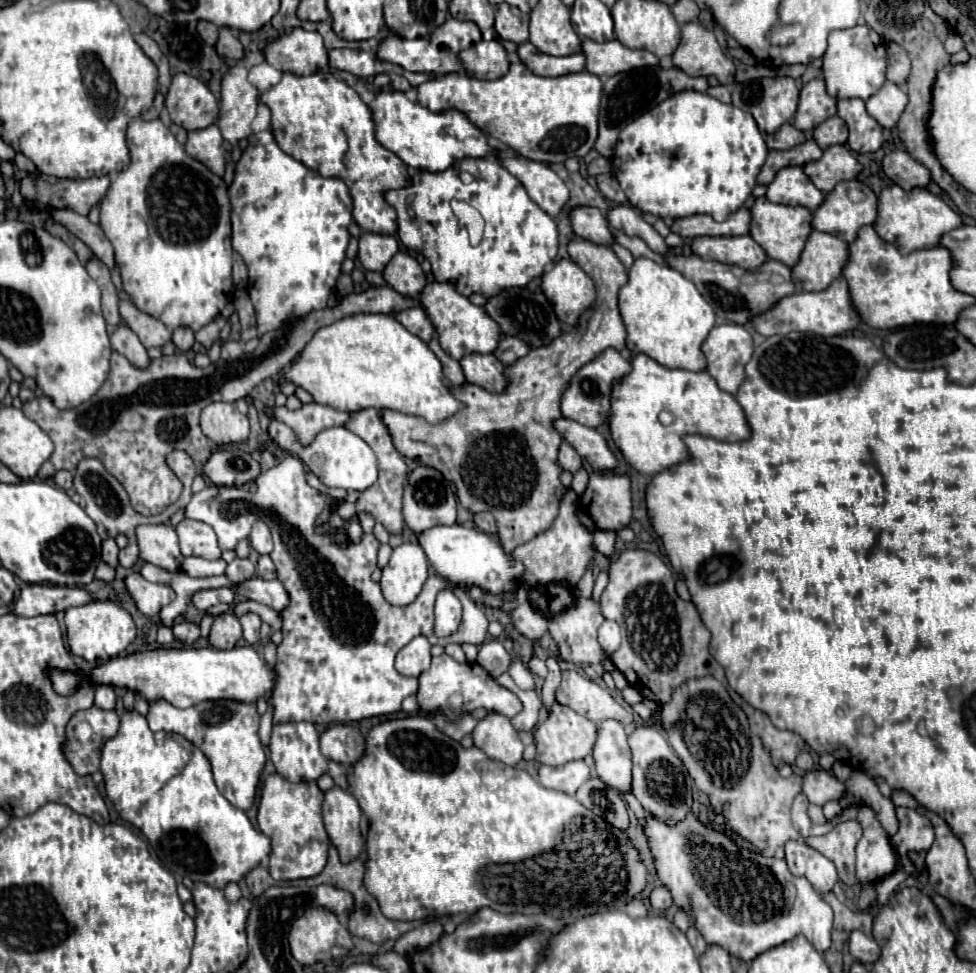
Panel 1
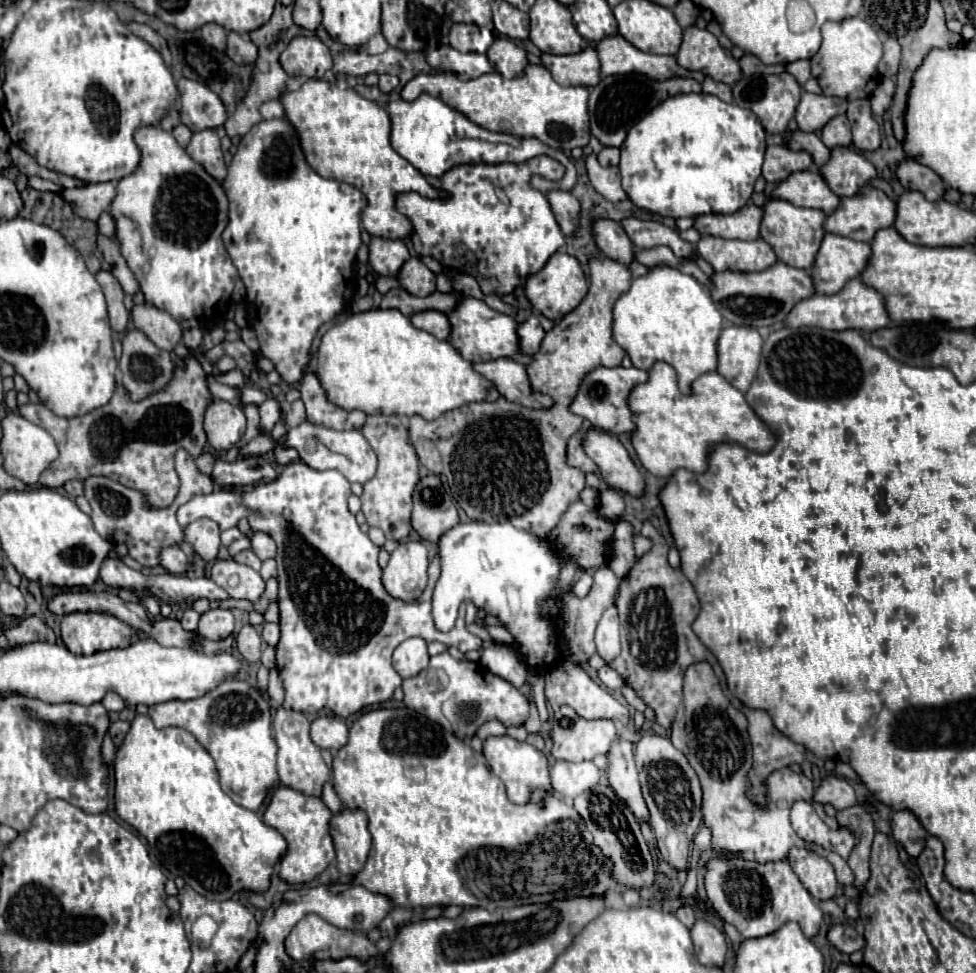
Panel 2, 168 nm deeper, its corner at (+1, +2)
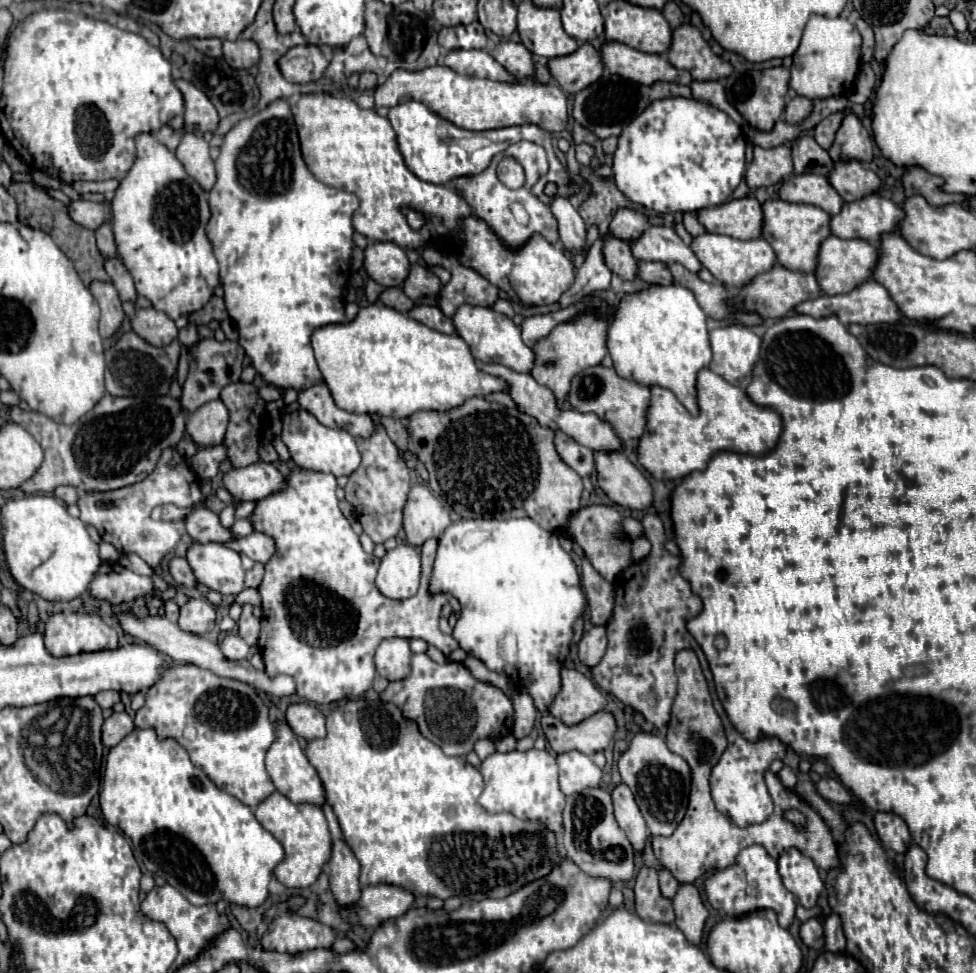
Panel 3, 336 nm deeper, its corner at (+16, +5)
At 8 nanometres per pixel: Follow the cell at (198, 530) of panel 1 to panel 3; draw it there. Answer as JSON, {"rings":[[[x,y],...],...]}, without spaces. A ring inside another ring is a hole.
{"rings":[[[198,508],[186,518],[186,530],[194,540],[200,542],[234,542],[230,528],[220,524],[220,518],[210,508]]]}

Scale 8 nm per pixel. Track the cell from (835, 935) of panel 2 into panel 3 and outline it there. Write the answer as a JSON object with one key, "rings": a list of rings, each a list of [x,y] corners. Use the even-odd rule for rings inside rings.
{"rings":[[[816,918],[806,920],[806,922],[800,926],[800,940],[802,940],[808,948],[822,950],[822,946],[824,946],[824,930],[822,930],[822,922],[816,920]]]}

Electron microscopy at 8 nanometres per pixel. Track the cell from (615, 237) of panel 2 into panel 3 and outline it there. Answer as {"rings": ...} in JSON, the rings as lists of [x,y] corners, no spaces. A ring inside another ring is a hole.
{"rings":[[[606,238],[604,242],[606,266],[622,280],[634,280],[638,274],[638,260],[634,260],[630,244],[618,238]]]}

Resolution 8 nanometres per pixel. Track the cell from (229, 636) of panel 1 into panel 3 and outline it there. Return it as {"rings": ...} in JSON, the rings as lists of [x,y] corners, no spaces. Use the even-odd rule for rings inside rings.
{"rings":[[[190,598],[182,608],[180,608],[180,618],[178,624],[184,632],[192,634],[206,634],[214,630],[216,626],[216,610],[206,598]]]}

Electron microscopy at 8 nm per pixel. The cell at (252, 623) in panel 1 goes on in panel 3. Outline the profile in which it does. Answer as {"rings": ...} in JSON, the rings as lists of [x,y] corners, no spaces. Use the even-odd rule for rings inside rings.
{"rings":[[[228,634],[222,644],[220,650],[224,652],[224,656],[228,656],[230,660],[242,660],[248,654],[248,644],[238,636],[238,634]]]}

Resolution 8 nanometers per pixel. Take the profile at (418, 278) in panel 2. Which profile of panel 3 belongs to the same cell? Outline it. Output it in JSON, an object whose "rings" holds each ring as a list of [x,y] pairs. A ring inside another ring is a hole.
{"rings":[[[412,266],[412,272],[408,274],[408,280],[404,282],[402,288],[412,300],[420,300],[426,296],[436,298],[442,290],[442,282],[440,278],[426,266]]]}

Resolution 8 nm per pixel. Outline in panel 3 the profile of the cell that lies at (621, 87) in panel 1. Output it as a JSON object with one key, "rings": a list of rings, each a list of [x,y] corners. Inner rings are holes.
{"rings":[[[606,74],[596,84],[574,94],[574,118],[576,118],[578,124],[592,130],[600,138],[620,136],[622,128],[628,126],[636,116],[640,116],[640,112],[644,112],[654,100],[672,98],[672,96],[690,98],[692,92],[690,92],[688,86],[682,86],[682,84],[656,82],[652,86],[644,86],[644,84],[636,84],[636,82],[624,80],[620,76],[614,76],[614,74]]]}

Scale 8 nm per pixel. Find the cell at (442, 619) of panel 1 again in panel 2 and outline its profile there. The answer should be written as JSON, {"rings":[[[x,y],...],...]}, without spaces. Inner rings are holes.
{"rings":[[[469,521],[459,523],[453,529],[445,531],[439,541],[439,559],[441,559],[441,577],[433,591],[433,621],[439,631],[451,631],[457,619],[457,609],[461,601],[473,601],[479,609],[487,611],[489,615],[499,617],[505,627],[513,633],[517,649],[521,651],[525,663],[529,667],[547,669],[551,667],[559,657],[559,645],[557,645],[557,633],[553,623],[547,619],[549,615],[555,617],[561,613],[561,601],[559,599],[547,599],[547,595],[553,591],[553,585],[557,583],[561,561],[551,549],[551,545],[545,539],[539,539],[527,531],[515,529],[511,523],[483,523],[483,521]]]}

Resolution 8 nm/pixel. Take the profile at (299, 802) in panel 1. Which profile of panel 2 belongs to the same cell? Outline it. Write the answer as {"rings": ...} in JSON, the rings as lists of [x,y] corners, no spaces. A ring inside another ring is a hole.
{"rings":[[[277,787],[271,795],[271,801],[263,813],[263,821],[277,829],[285,841],[287,841],[287,853],[279,861],[279,877],[291,885],[295,883],[307,883],[313,877],[317,877],[321,871],[327,869],[327,865],[335,859],[333,841],[329,835],[329,819],[331,811],[321,801],[321,797],[311,797],[301,791],[295,791],[291,787]]]}

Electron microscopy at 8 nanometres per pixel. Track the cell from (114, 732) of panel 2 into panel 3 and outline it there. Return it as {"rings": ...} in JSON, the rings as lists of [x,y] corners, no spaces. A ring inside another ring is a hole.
{"rings":[[[114,712],[110,718],[104,720],[102,726],[102,742],[106,748],[116,746],[124,736],[134,732],[134,720],[128,716],[128,712]]]}

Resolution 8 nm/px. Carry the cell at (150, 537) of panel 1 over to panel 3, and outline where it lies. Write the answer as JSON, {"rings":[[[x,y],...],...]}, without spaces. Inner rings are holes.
{"rings":[[[172,558],[170,564],[168,564],[168,570],[170,570],[172,578],[178,584],[182,584],[184,588],[192,590],[192,588],[198,586],[198,580],[196,580],[196,576],[194,576],[194,572],[192,572],[192,568],[190,568],[186,558]]]}

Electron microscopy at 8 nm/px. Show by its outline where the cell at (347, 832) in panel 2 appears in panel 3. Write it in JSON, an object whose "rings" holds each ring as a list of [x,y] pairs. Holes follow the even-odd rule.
{"rings":[[[338,840],[332,844],[330,866],[330,890],[340,908],[348,908],[360,898],[360,862],[352,854],[346,842]]]}

